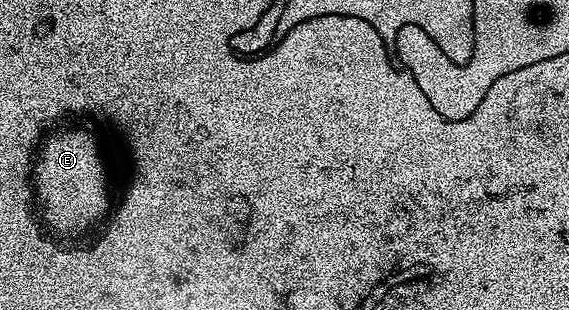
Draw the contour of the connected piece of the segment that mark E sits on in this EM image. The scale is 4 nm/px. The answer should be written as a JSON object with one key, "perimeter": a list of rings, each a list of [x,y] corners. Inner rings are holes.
{"perimeter":[[[60,127],[55,131],[49,132],[39,146],[38,156],[35,158],[32,171],[34,201],[38,206],[39,220],[43,222],[57,238],[80,239],[83,233],[90,232],[96,224],[99,226],[101,222],[109,216],[108,177],[104,174],[104,161],[100,158],[100,149],[96,146],[95,139],[84,129],[64,128],[65,127]]]}

